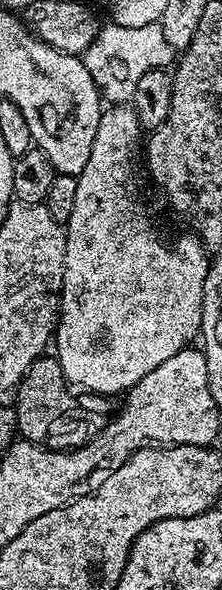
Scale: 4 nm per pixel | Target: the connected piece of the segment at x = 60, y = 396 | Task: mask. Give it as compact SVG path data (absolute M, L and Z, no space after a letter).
M57 356L39 357L26 372L16 390L17 432L33 445L45 445L47 449L59 451L69 450L75 443L89 441L95 431L106 426L107 414L94 413L94 409L83 407L81 400L77 396L74 398L73 395L75 396L68 388L66 376L62 373Z

